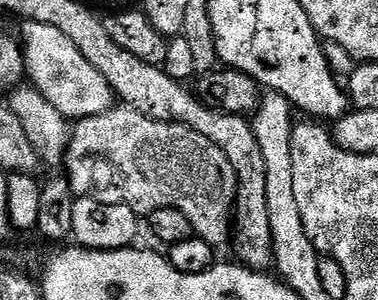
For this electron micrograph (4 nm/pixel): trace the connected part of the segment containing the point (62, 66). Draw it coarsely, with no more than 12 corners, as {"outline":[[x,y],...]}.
{"outline":[[29,20],[31,84],[59,116],[113,108],[106,79],[58,27]]}

